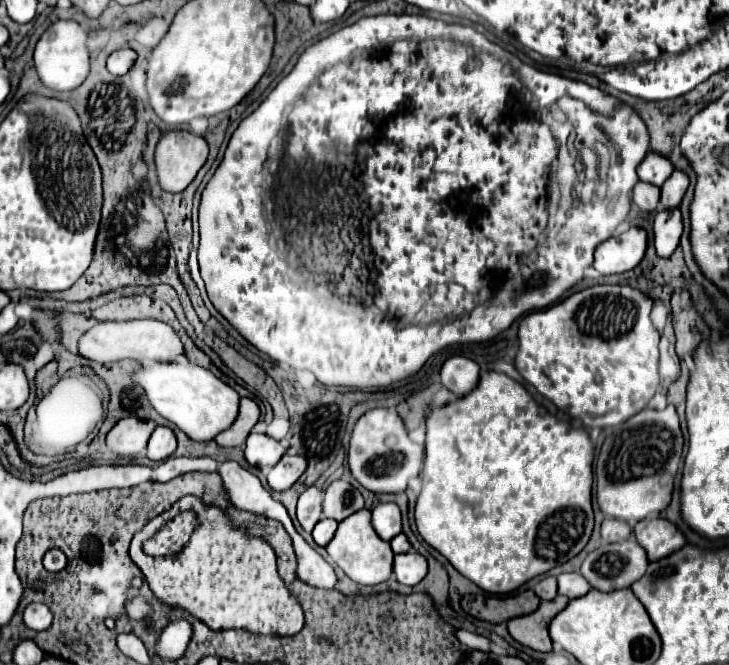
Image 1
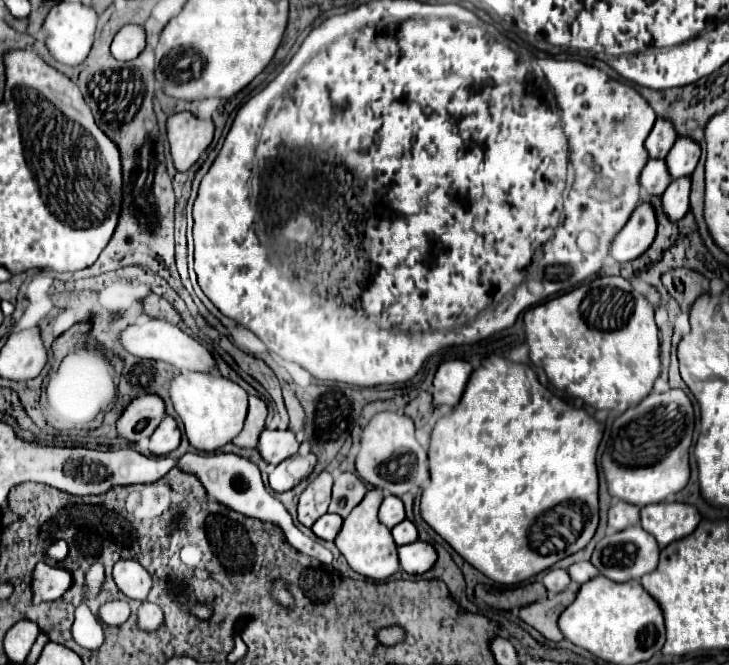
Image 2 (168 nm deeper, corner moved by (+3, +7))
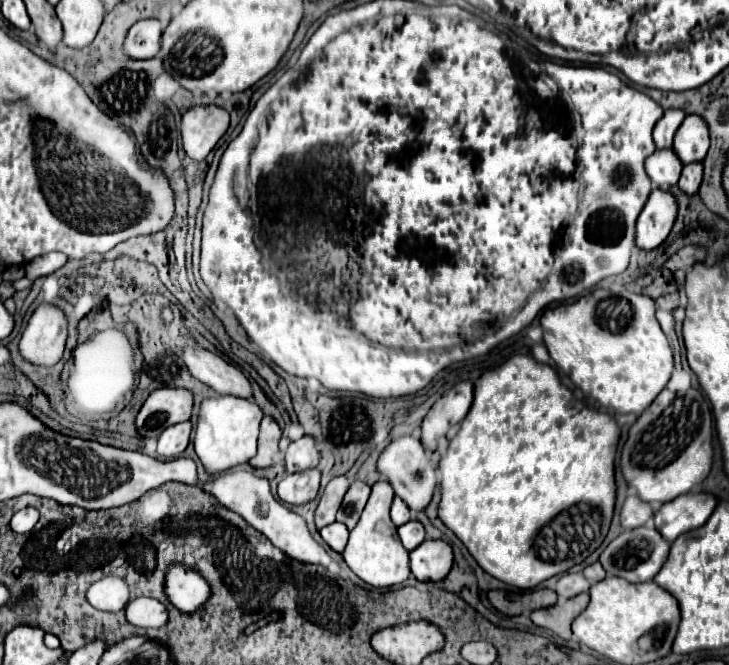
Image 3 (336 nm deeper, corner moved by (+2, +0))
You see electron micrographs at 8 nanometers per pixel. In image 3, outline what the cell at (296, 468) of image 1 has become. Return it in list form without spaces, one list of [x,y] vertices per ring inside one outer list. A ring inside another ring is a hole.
[[[312,468],[306,472],[298,474],[288,474],[280,484],[278,484],[278,496],[280,500],[288,504],[308,504],[310,500],[316,498],[320,488],[320,470]]]

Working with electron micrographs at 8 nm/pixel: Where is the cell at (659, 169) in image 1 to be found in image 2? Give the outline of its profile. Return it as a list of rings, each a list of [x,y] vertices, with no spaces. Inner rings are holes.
[[[657,119],[647,141],[645,141],[645,149],[649,153],[649,159],[665,159],[673,147],[675,139],[677,139],[677,133],[675,133],[673,125],[665,119]]]

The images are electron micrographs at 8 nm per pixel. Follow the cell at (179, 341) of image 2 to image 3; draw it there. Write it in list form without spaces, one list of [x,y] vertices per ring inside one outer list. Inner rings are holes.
[[[186,348],[182,352],[182,360],[186,362],[194,378],[202,380],[218,394],[230,394],[230,396],[254,400],[252,384],[248,376],[238,366],[226,362],[218,354],[212,354],[204,348]]]

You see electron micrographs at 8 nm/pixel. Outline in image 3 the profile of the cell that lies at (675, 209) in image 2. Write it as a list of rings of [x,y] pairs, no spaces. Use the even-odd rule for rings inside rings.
[[[702,162],[700,164],[688,164],[688,166],[682,168],[682,176],[680,176],[678,186],[688,194],[696,194],[698,186],[702,182],[702,174],[704,174]]]

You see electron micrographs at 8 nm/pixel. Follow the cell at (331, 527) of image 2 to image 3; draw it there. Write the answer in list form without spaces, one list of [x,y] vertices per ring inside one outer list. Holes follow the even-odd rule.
[[[340,522],[328,524],[326,528],[320,530],[320,534],[322,534],[324,542],[326,542],[332,550],[336,550],[336,552],[344,552],[346,542],[348,542],[348,528],[346,528],[344,524],[340,524]]]

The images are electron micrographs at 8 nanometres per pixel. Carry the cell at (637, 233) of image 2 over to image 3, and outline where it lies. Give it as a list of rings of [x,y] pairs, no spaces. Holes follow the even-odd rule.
[[[654,188],[636,224],[636,246],[642,250],[658,248],[672,230],[678,216],[678,202],[670,190]]]

